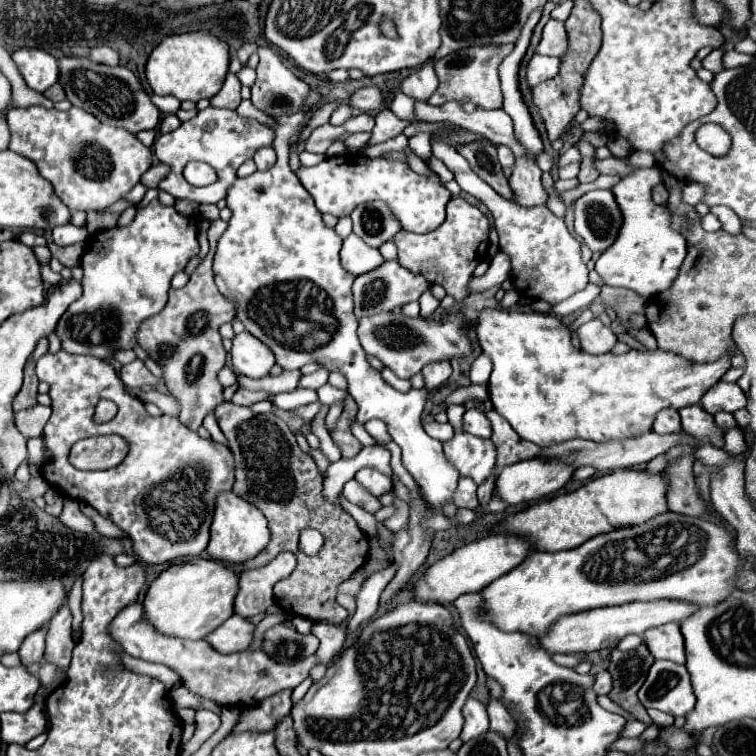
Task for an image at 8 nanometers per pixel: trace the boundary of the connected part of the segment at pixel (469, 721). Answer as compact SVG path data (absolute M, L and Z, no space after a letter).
M468 698L464 708L462 708L462 716L464 716L464 728L460 738L464 742L484 734L484 730L488 730L488 714L486 714L486 706L482 702L478 702L476 698Z

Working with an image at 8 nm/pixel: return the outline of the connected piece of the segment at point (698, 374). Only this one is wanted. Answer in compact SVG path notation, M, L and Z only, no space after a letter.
M486 308L480 312L476 326L482 352L492 360L492 374L488 380L488 394L494 410L504 416L522 440L534 442L540 448L560 444L572 438L604 442L610 438L632 438L652 430L658 410L680 410L688 404L700 402L704 392L712 388L730 368L730 358L698 364L680 354L666 350L628 350L626 354L592 356L574 350L568 328L552 314L516 312L504 308Z

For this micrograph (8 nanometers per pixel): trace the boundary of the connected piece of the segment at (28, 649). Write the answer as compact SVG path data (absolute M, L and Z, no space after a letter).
M46 626L34 630L32 634L28 634L28 638L24 638L18 650L24 666L32 662L40 662L40 658L44 656L44 638L46 638Z

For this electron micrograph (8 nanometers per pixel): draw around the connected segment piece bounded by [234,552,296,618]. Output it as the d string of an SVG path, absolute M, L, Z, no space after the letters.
M280 554L268 566L260 570L248 570L240 574L240 588L234 600L234 612L242 618L252 618L260 612L266 612L274 604L272 588L278 580L286 578L296 566L294 554Z

